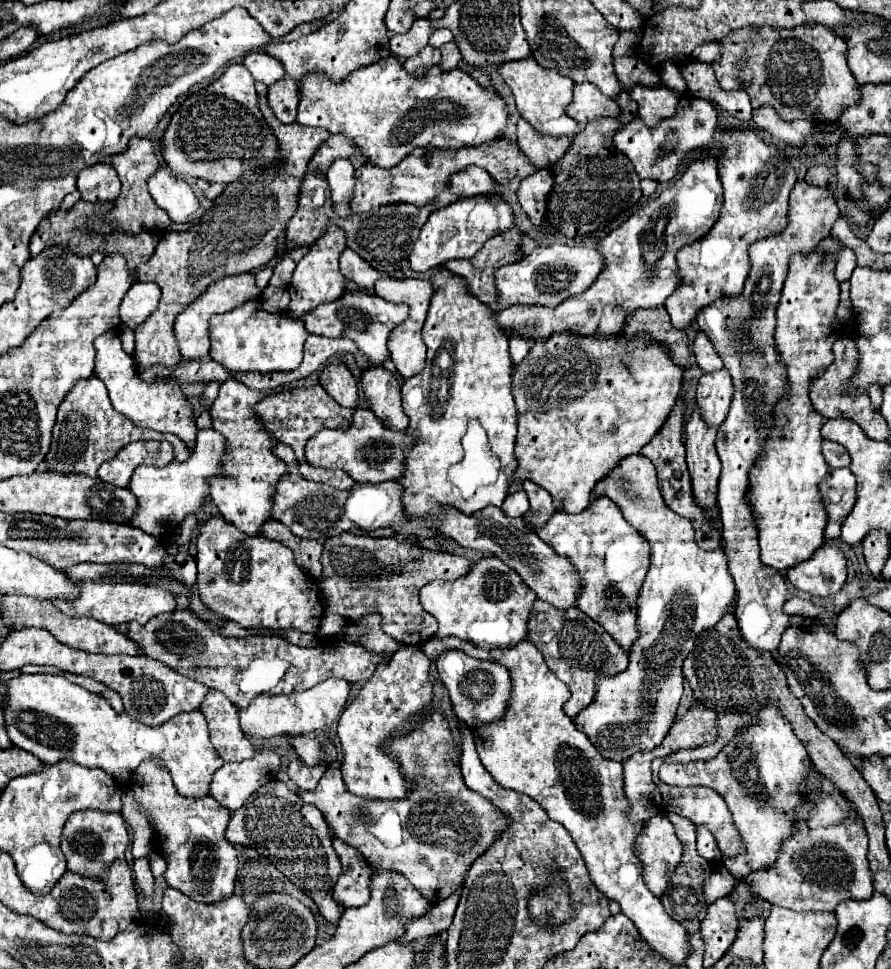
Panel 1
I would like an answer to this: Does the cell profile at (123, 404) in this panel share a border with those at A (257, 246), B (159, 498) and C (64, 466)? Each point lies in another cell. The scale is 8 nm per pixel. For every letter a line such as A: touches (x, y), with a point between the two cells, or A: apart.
A: touches (134, 363)
B: touches (195, 438)
C: touches (116, 408)

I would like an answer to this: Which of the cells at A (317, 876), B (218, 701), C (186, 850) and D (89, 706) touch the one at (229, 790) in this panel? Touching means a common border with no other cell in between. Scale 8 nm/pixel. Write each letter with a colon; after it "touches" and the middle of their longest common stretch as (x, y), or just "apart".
A: touches (251, 793)
B: touches (243, 759)
C: touches (219, 802)
D: touches (212, 776)

